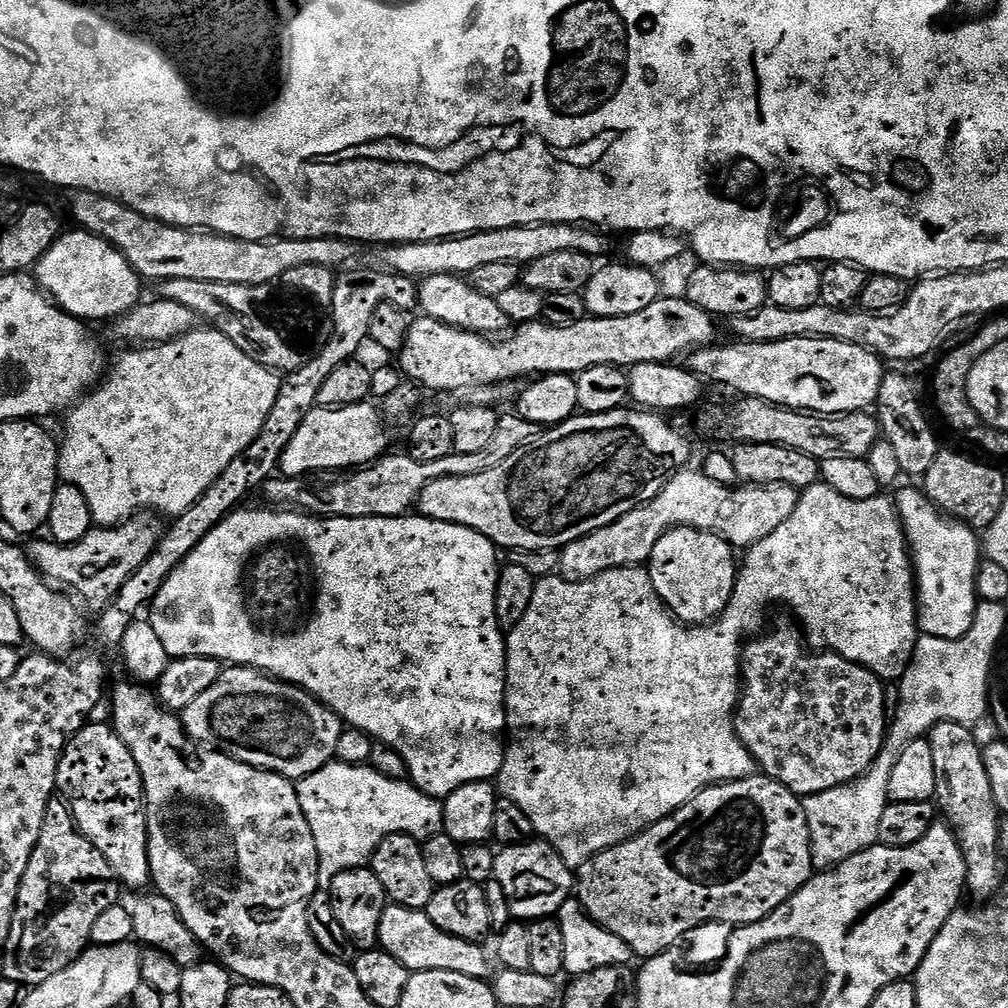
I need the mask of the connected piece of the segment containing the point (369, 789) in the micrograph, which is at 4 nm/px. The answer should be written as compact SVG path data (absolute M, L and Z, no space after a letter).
M333 762L296 784L302 802L302 814L310 822L314 846L318 846L320 888L331 889L332 880L347 868L363 868L371 861L374 850L390 834L406 834L421 842L438 836L444 830L444 805L437 797L428 796L408 780L395 780L378 774L371 766Z

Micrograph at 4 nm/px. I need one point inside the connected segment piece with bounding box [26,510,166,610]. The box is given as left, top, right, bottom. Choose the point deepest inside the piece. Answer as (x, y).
(96, 567)

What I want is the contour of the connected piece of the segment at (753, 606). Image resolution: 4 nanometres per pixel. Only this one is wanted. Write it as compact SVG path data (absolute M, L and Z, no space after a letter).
M838 490L816 491L805 491L798 506L794 506L794 514L790 514L790 518L786 518L786 522L782 522L782 526L778 526L778 530L774 530L770 538L762 538L762 542L753 544L743 553L742 567L737 571L736 585L730 602L723 614L717 616L711 624L681 624L658 598L654 582L650 582L650 574L644 566L611 568L588 580L570 580L560 574L537 579L534 598L530 598L530 606L526 609L526 618L522 618L522 622L518 622L518 626L510 629L506 636L508 669L504 705L508 708L506 732L510 739L506 744L498 788L503 799L514 802L514 806L519 806L526 818L530 818L533 833L551 844L568 868L579 870L591 856L618 846L624 840L643 832L651 824L665 820L671 812L686 806L686 802L695 798L702 789L711 788L713 784L722 784L725 780L741 780L757 771L756 761L752 759L750 750L742 746L738 738L734 717L736 703L740 701L742 649L749 638L755 637L765 627L764 611L771 604L785 604L786 607L792 608L791 615L798 621L805 641L813 649L827 650L852 660L864 668L869 668L885 682L898 682L906 674L918 639L916 574L912 566L908 538L904 534L900 516L896 513L895 499L891 495L881 494L874 498L855 500L842 498Z

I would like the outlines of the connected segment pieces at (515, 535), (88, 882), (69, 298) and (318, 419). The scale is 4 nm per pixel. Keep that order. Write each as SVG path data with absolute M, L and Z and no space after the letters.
M631 407L616 408L612 412L593 412L591 414L577 414L571 416L564 424L557 424L541 431L540 435L531 444L516 448L510 458L506 458L498 466L486 470L482 474L470 474L469 476L447 476L438 478L422 490L418 501L419 515L427 520L437 520L438 522L450 522L458 526L466 526L478 534L482 534L491 540L500 550L520 549L522 551L542 551L544 549L563 550L567 544L574 542L578 538L588 536L594 530L602 530L602 526L610 526L622 514L630 514L638 506L650 502L663 490L669 479L676 475L685 467L684 464L692 456L692 448L688 445L688 440L672 424L667 424L663 415L647 410L633 410Z
M54 798L48 803L42 834L34 854L30 854L30 866L22 874L10 938L2 945L3 979L35 986L66 970L89 947L94 922L118 903L120 892L122 885L114 866L79 832L67 803Z
M83 230L71 231L60 235L37 262L34 275L40 289L48 293L62 311L85 322L111 321L141 303L141 278L123 253L94 234Z
M372 402L362 404L351 404L341 408L317 407L310 414L306 414L306 422L298 426L298 434L286 446L286 454L282 454L279 471L288 478L304 478L309 474L320 474L316 472L328 472L331 468L348 468L344 470L356 470L361 466L367 466L374 460L389 451L388 432L384 429L386 423L381 409L372 405Z

